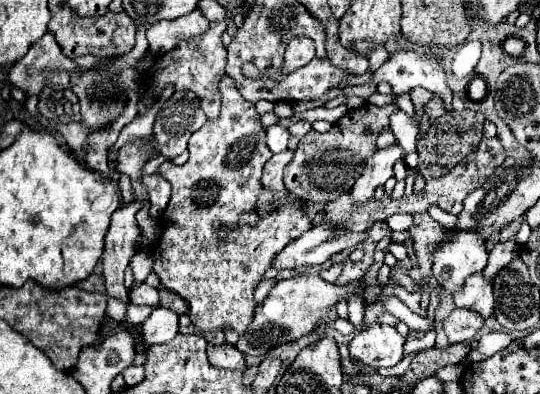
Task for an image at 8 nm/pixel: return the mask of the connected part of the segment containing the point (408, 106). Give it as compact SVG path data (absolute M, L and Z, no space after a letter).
M402 93L402 95L392 95L392 97L394 97L394 105L396 105L396 107L404 109L410 117L414 115L414 105L412 105L412 99L410 99L410 95L408 95L408 93Z

